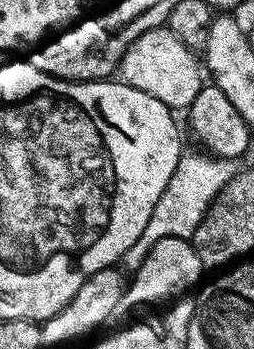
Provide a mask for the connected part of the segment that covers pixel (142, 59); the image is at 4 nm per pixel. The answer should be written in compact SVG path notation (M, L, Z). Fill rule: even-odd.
M168 26L152 28L139 34L139 38L131 42L121 59L119 76L135 90L143 90L143 94L159 98L159 102L163 102L168 108L185 110L191 102L195 102L195 94L199 94L203 86L203 68L198 57L196 60L193 56L196 56L194 49L187 47Z

